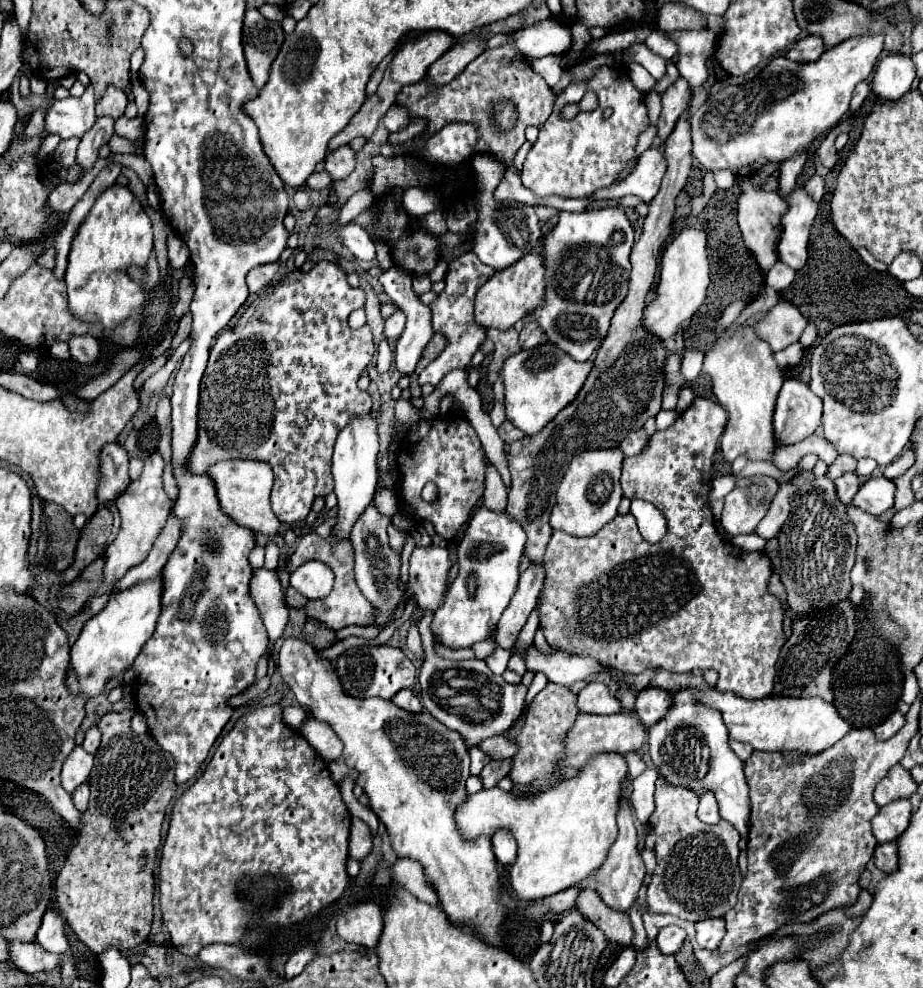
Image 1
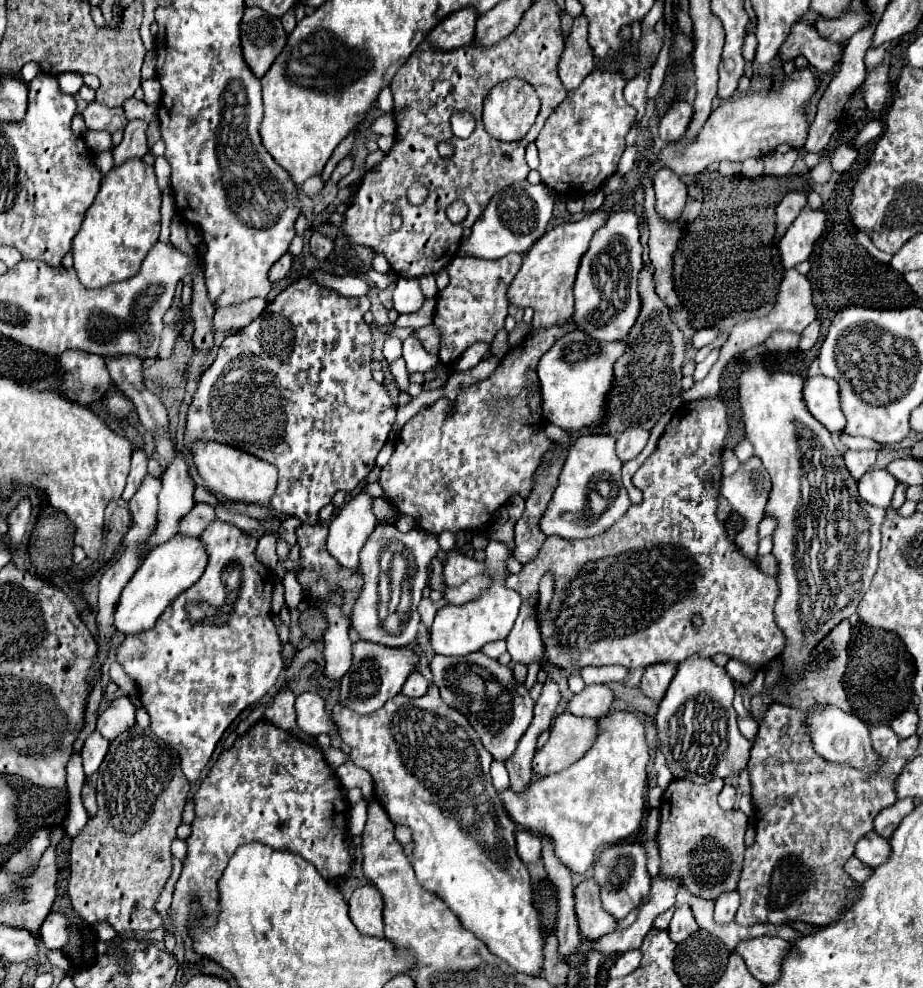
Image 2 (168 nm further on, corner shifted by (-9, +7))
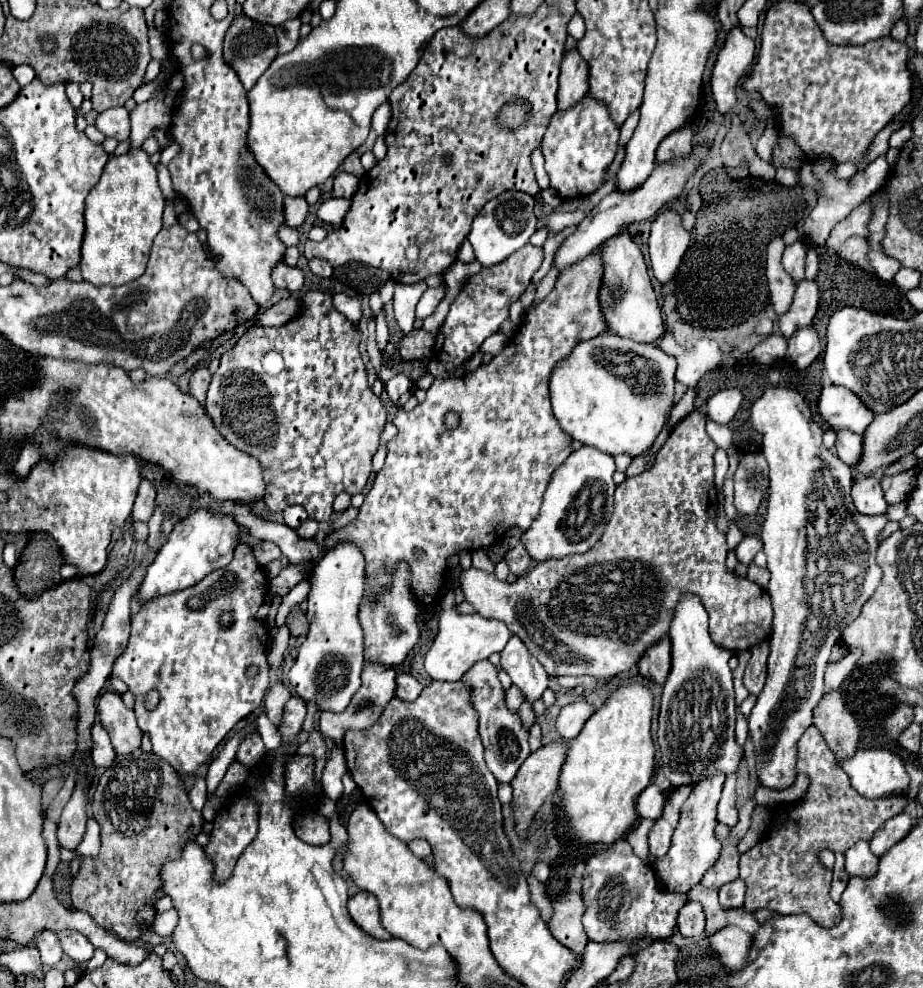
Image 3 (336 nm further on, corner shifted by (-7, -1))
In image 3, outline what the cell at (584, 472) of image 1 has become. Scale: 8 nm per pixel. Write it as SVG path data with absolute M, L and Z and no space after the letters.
M590 446L574 450L564 460L550 480L538 518L522 538L522 544L536 562L546 558L564 558L568 554L584 554L598 542L614 510L614 470L614 458Z

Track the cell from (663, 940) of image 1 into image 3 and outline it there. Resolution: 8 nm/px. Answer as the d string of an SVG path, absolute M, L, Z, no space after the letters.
M688 902L678 914L678 932L684 938L696 938L704 934L704 912L698 902Z

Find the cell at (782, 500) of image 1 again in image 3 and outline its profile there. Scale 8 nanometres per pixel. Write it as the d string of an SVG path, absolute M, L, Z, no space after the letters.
M748 536L748 538L744 538L744 540L738 544L738 548L736 548L734 552L736 552L738 560L748 566L748 564L752 562L754 554L760 552L760 550L762 550L762 540L760 540L758 536Z

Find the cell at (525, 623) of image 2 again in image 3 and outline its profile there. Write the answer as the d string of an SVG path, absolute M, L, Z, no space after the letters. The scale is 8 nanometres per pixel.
M512 636L502 650L502 668L510 674L512 682L524 692L526 700L534 702L548 688L548 674L542 664L530 656L528 648L518 636Z

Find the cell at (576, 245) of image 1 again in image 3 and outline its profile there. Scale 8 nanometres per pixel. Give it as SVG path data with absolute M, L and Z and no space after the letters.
M622 232L602 242L600 252L604 274L598 300L608 324L608 332L630 338L634 342L654 342L664 334L664 320L656 304L656 294L650 284L650 276L646 272L646 264L638 244L632 240L630 232Z

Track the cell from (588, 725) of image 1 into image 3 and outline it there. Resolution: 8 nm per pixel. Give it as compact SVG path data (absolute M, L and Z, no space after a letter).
M558 740L558 742L550 742L546 746L540 746L536 752L532 752L526 762L520 766L518 774L514 776L514 782L512 788L514 788L514 816L516 816L516 828L518 828L518 834L524 836L532 816L536 814L536 810L544 804L544 800L556 792L558 788L558 776L560 776L560 768L562 764L566 762L566 742Z

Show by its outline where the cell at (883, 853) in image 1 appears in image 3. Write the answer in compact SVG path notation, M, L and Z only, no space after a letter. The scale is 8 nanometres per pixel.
M866 840L856 842L846 852L846 872L848 876L872 876L878 870L878 858L870 852L870 844Z

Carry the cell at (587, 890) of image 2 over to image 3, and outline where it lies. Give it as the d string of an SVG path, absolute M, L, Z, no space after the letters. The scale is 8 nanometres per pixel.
M568 892L554 900L554 914L550 920L552 936L566 948L582 954L588 938L582 926L584 902L580 892Z

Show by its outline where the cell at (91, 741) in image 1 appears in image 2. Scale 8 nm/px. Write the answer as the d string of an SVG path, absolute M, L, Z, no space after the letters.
M118 696L112 702L108 702L106 710L98 716L96 730L104 734L104 738L114 740L124 730L132 728L136 724L136 708L128 700L128 696Z

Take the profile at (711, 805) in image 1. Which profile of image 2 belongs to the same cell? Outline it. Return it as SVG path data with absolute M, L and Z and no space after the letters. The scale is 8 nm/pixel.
M724 784L722 792L718 794L718 804L720 804L720 808L732 810L732 808L734 808L734 802L736 802L736 788L730 786L730 784Z

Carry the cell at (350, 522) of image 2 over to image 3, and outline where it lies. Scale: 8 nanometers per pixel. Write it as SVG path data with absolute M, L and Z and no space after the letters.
M338 542L338 546L332 546L326 556L318 562L314 568L312 580L310 580L310 594L308 594L308 610L306 618L310 622L308 638L298 650L298 658L290 670L290 684L294 688L294 694L304 698L306 702L316 702L320 710L332 710L342 712L352 694L360 688L360 672L364 666L362 656L362 628L358 624L358 604L364 596L364 584L366 584L366 562L362 558L362 552L354 546L354 542Z

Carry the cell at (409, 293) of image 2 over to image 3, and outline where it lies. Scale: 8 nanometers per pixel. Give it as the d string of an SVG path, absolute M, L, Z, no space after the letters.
M444 284L438 286L438 288L428 288L428 290L422 294L420 302L416 304L416 310L414 310L416 318L426 318L426 316L430 316L430 314L436 310L438 302L444 298L444 294L446 294L446 286L444 286Z

